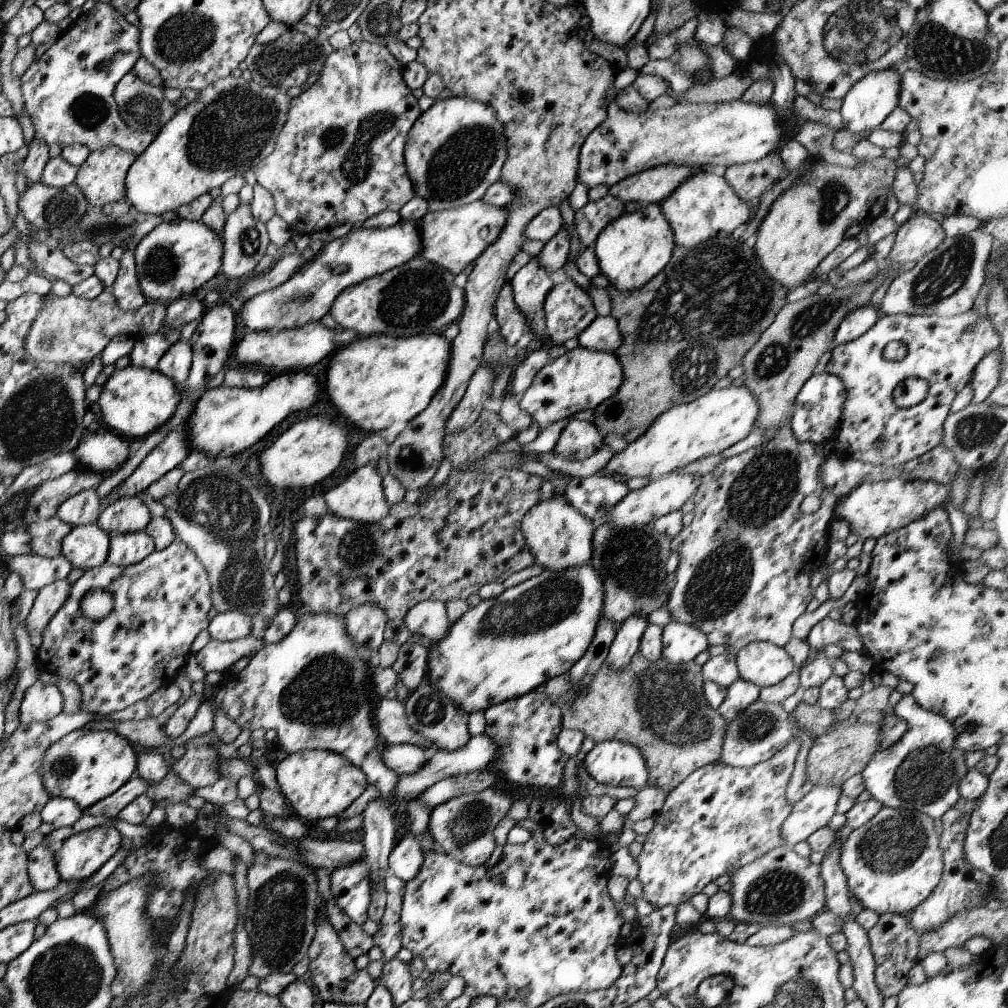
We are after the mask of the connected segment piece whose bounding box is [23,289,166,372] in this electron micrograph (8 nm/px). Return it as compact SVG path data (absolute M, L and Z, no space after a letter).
M103 289L93 300L77 298L69 293L65 297L44 298L43 306L29 326L25 338L25 352L28 360L35 362L55 362L57 366L69 364L77 371L83 371L86 365L107 346L110 338L125 334L138 339L158 333L163 328L166 316L166 304L161 301L145 301L133 312L124 311L117 306L110 290Z

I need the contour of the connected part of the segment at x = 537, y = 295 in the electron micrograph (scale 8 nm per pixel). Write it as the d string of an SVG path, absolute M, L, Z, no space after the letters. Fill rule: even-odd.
M533 255L533 258L510 278L510 285L513 302L521 316L525 318L525 324L529 326L529 332L533 338L530 351L538 346L539 336L546 329L543 320L543 299L552 287L551 280L545 268L539 266L537 255Z

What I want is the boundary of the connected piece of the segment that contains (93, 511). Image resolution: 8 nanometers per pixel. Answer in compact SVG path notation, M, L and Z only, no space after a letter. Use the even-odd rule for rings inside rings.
M87 488L62 502L55 511L56 517L70 527L95 523L101 511L95 489Z

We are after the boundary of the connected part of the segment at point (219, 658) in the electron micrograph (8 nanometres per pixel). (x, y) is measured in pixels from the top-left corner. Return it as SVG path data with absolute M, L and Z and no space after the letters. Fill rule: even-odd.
M247 635L231 642L215 642L207 640L205 646L194 653L195 662L207 672L224 674L229 666L235 664L239 658L252 657L257 650L263 648L263 638Z

